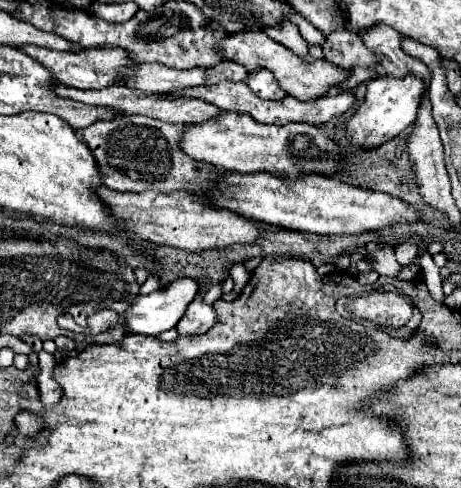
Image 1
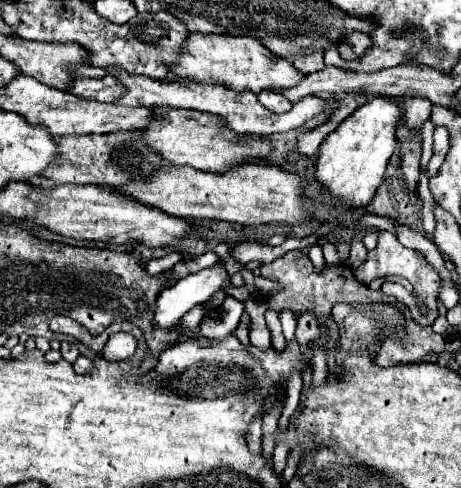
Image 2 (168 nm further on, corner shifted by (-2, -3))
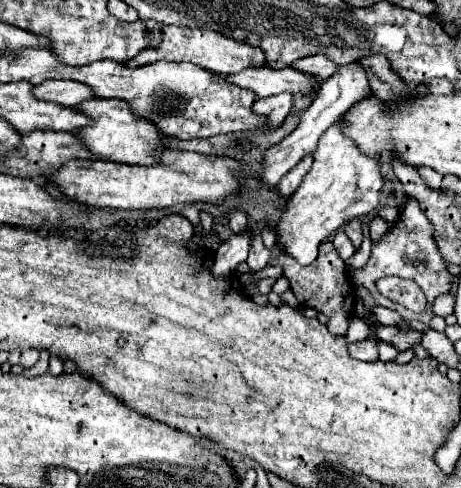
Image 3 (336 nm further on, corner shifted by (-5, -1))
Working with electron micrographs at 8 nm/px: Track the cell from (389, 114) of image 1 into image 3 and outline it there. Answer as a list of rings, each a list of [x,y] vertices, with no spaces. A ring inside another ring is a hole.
[[[336,121],[328,131],[324,131],[324,135],[318,141],[318,147],[314,151],[314,165],[308,171],[308,175],[304,177],[302,185],[296,189],[296,193],[290,197],[288,207],[276,227],[278,233],[278,241],[284,245],[284,251],[288,255],[292,255],[300,265],[308,265],[316,259],[318,255],[318,245],[336,229],[340,229],[342,225],[346,225],[350,219],[356,217],[368,217],[368,215],[376,215],[378,207],[380,207],[380,189],[382,189],[382,171],[380,171],[380,157],[368,157],[364,153],[360,153],[360,149],[356,149],[356,143],[352,139],[348,139],[348,135],[344,135],[344,127],[348,125],[348,121]]]

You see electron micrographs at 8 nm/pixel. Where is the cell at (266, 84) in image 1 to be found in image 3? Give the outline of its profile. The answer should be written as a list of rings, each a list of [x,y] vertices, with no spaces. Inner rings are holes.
[[[274,95],[274,97],[256,99],[252,109],[258,115],[268,115],[270,117],[270,125],[278,127],[278,125],[282,125],[284,117],[292,109],[292,95]]]

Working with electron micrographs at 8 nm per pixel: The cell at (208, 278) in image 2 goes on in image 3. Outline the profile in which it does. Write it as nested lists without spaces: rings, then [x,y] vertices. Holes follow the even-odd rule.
[[[250,233],[230,235],[230,239],[224,241],[214,255],[212,275],[214,277],[228,277],[234,271],[238,271],[238,263],[246,261],[248,249],[250,249]]]

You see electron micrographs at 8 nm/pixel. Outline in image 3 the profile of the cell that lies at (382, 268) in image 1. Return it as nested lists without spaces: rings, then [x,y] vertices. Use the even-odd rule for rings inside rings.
[[[352,219],[352,221],[348,221],[348,223],[346,223],[344,231],[346,231],[346,235],[350,237],[352,245],[358,249],[358,247],[362,245],[362,223],[360,223],[358,219]]]

